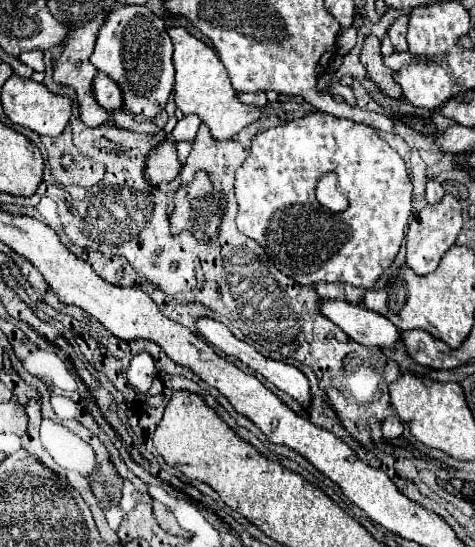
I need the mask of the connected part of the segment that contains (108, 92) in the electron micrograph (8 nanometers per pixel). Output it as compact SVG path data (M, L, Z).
M97 74L93 80L93 88L95 88L95 98L97 102L107 110L119 110L123 106L123 94L121 88L107 76L107 74Z

